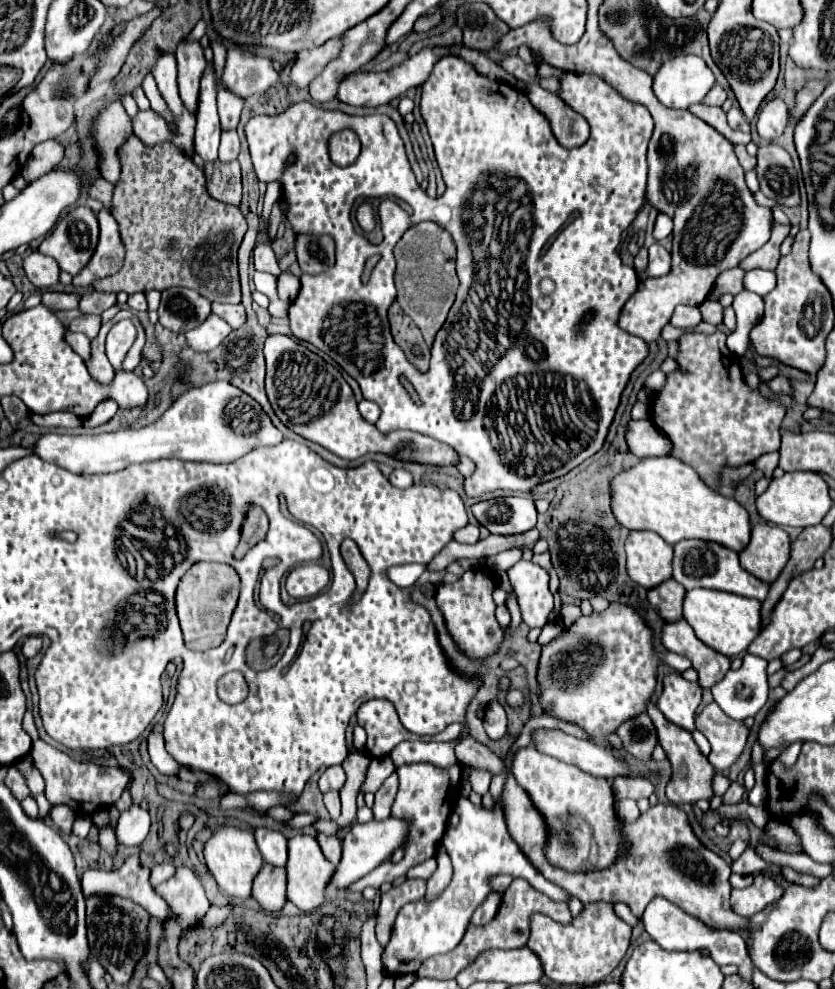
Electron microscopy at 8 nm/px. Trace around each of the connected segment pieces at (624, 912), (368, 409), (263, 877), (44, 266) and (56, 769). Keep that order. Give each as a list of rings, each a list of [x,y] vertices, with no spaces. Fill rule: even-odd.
[[[612,904],[612,906],[614,906],[614,912],[616,912],[624,922],[628,922],[631,927],[635,927],[640,922],[640,919],[634,918],[634,914],[628,910],[626,904]]]
[[[362,400],[362,402],[358,404],[358,410],[364,420],[368,420],[370,424],[376,424],[376,420],[378,420],[378,416],[380,416],[378,404],[374,404],[374,402],[370,402],[370,400]]]
[[[264,864],[260,868],[260,874],[256,876],[254,886],[252,886],[252,896],[264,910],[278,912],[286,902],[286,872],[284,872],[284,868]]]
[[[38,250],[30,252],[26,258],[24,258],[24,272],[28,276],[28,280],[38,286],[38,288],[50,288],[54,284],[58,284],[58,274],[60,274],[60,268],[56,264],[54,258],[48,258],[44,254],[40,254]]]
[[[42,740],[32,744],[30,754],[34,758],[34,766],[40,770],[46,782],[44,796],[48,798],[48,802],[68,804],[76,814],[92,814],[100,806],[112,806],[120,798],[122,790],[128,786],[129,777],[120,767],[108,768],[94,762],[76,762]]]

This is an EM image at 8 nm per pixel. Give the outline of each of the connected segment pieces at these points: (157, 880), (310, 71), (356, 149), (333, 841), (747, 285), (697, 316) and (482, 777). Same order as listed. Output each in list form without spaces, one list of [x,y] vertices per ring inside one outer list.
[[[164,862],[158,864],[158,866],[154,866],[150,870],[150,882],[152,882],[152,886],[158,886],[158,884],[166,882],[175,871],[176,867],[170,862]]]
[[[332,38],[318,48],[300,52],[290,72],[290,82],[294,82],[298,88],[306,88],[316,76],[320,76],[320,72],[324,70],[324,64],[332,62],[332,58],[338,58],[340,46],[342,46],[342,40]]]
[[[345,129],[330,138],[330,160],[338,166],[352,164],[360,154],[360,140],[356,132]]]
[[[322,832],[316,834],[316,840],[324,852],[324,856],[332,862],[332,864],[338,864],[340,862],[340,856],[342,856],[342,842],[336,838],[336,836],[326,836]]]
[[[750,270],[744,276],[744,290],[766,296],[776,286],[776,276],[770,270]]]
[[[676,306],[670,322],[678,328],[690,328],[690,326],[696,326],[700,320],[702,320],[702,314],[696,306]]]
[[[468,766],[466,768],[466,774],[468,774],[468,782],[472,786],[474,792],[478,792],[480,796],[484,796],[488,792],[488,786],[490,786],[490,780],[492,780],[492,774],[488,770],[482,770],[482,768],[472,768]]]

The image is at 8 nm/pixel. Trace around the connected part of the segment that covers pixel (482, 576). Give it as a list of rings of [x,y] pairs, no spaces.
[[[486,566],[464,572],[464,576],[458,578],[454,584],[438,586],[436,604],[444,616],[446,630],[452,636],[454,644],[458,644],[458,648],[472,660],[486,660],[494,656],[504,640],[504,630],[494,616],[496,604],[492,598],[492,590],[496,586],[498,586],[496,576]]]

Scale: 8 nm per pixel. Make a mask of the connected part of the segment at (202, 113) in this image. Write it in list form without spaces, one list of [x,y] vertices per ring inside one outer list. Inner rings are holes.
[[[208,64],[208,70],[200,80],[200,98],[196,108],[196,132],[194,132],[196,152],[206,162],[218,160],[220,122],[216,112],[216,86],[218,86],[218,76],[212,64]]]

